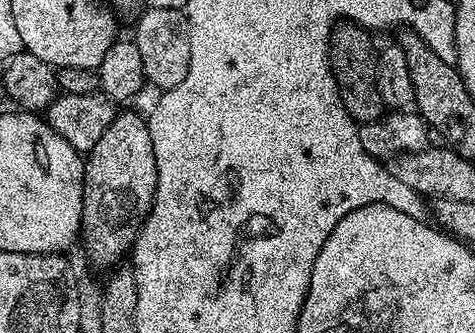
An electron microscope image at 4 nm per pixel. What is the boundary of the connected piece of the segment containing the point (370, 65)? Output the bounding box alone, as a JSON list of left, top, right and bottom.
[329,20,387,124]

